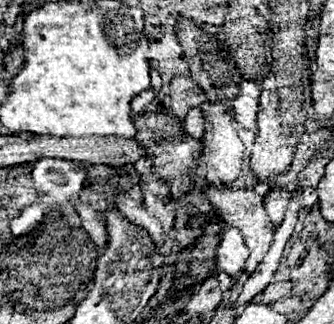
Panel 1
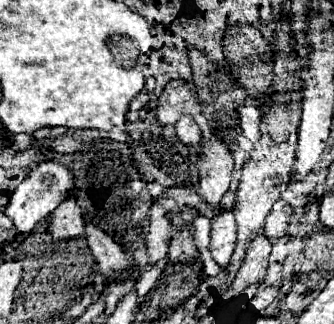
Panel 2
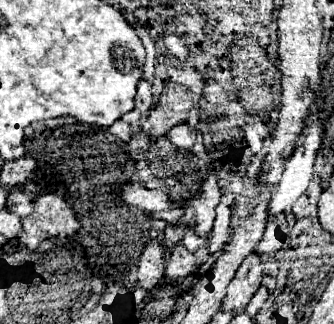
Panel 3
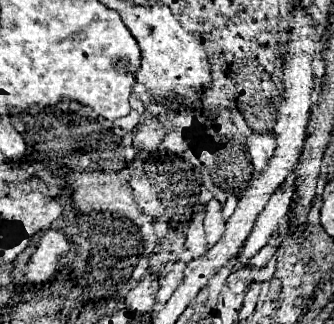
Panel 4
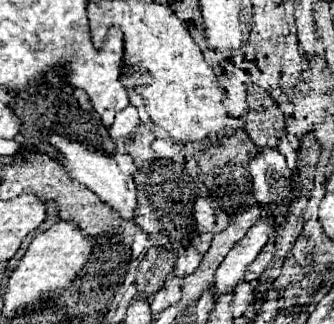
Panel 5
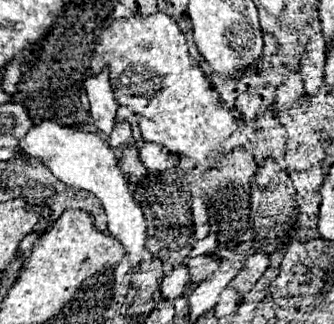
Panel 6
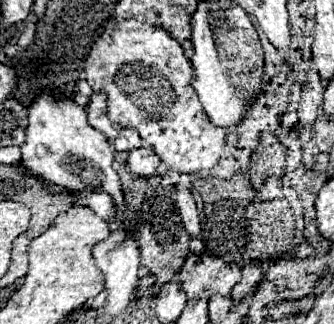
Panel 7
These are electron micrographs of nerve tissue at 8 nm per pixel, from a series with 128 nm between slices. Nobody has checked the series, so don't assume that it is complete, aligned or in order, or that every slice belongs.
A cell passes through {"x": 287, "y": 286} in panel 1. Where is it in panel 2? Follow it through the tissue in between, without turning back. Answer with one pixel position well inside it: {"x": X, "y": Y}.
{"x": 262, "y": 301}

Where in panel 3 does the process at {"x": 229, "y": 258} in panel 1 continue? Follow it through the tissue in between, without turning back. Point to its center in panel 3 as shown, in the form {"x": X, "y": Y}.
{"x": 223, "y": 223}

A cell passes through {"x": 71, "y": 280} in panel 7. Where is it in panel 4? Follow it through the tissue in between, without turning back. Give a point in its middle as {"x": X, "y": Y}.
{"x": 53, "y": 244}

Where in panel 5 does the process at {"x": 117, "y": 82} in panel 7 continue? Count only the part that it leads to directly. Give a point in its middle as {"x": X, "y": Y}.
{"x": 161, "y": 62}

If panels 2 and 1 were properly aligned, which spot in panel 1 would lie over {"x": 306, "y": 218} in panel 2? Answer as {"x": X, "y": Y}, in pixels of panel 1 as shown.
{"x": 303, "y": 214}

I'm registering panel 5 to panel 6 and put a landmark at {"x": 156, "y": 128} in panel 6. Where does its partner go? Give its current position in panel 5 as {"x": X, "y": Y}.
{"x": 160, "y": 127}

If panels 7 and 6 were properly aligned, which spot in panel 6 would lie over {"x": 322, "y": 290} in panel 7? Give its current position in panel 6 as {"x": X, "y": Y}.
{"x": 323, "y": 294}

